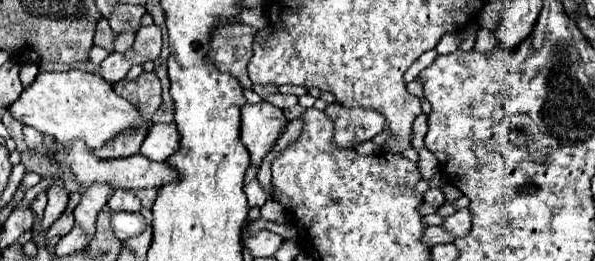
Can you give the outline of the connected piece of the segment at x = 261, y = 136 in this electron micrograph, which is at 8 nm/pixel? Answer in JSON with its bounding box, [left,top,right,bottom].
[241,102,287,168]

